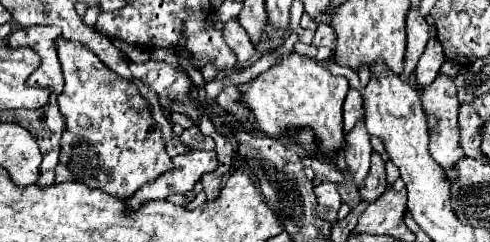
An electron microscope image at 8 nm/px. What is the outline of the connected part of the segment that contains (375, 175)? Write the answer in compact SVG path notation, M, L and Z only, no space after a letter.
M373 153L373 157L371 157L371 169L369 169L365 181L359 185L361 201L373 203L373 201L377 201L383 195L385 189L387 189L385 163L383 163L383 159L377 153Z

